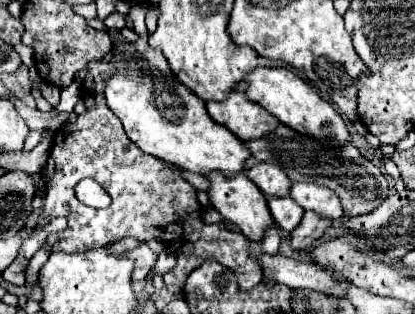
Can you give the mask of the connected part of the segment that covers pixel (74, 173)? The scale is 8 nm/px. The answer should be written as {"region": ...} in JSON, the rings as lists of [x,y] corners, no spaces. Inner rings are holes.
{"region":[[[95,60],[95,62],[89,64],[89,74],[87,74],[87,78],[83,82],[83,90],[81,90],[81,100],[87,104],[87,112],[83,116],[79,116],[77,122],[61,126],[55,132],[55,136],[53,136],[53,148],[51,148],[49,160],[47,160],[49,166],[45,164],[45,168],[43,168],[45,180],[47,180],[47,184],[45,184],[45,206],[43,206],[43,212],[49,216],[49,220],[53,220],[57,216],[65,216],[67,218],[67,230],[61,232],[61,240],[53,246],[53,250],[85,252],[89,248],[97,248],[97,246],[105,246],[105,244],[111,244],[111,242],[119,242],[119,240],[123,240],[127,236],[135,236],[141,242],[157,238],[157,240],[163,240],[163,242],[175,242],[177,244],[177,266],[163,276],[169,292],[179,294],[185,278],[189,276],[189,272],[195,270],[203,260],[217,260],[223,266],[235,270],[237,278],[239,278],[241,290],[251,290],[253,286],[257,286],[263,280],[263,272],[261,272],[261,268],[251,258],[247,238],[243,234],[229,232],[223,224],[211,224],[211,226],[203,224],[203,220],[201,220],[201,206],[197,202],[195,188],[185,178],[181,178],[179,168],[175,164],[163,162],[163,160],[159,160],[155,156],[143,154],[125,136],[125,130],[123,130],[119,118],[107,108],[105,96],[103,96],[105,82],[107,82],[107,78],[113,72],[115,72],[115,68],[109,62],[97,62]],[[83,178],[93,178],[95,182],[99,182],[103,186],[103,190],[113,200],[109,208],[95,210],[95,208],[89,208],[89,206],[85,206],[85,204],[81,204],[77,200],[75,186]],[[183,240],[195,244],[195,248],[193,248],[191,254],[183,252]]]}

